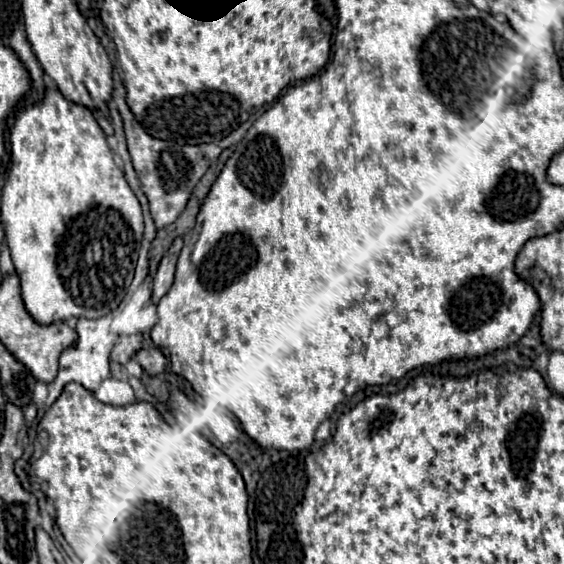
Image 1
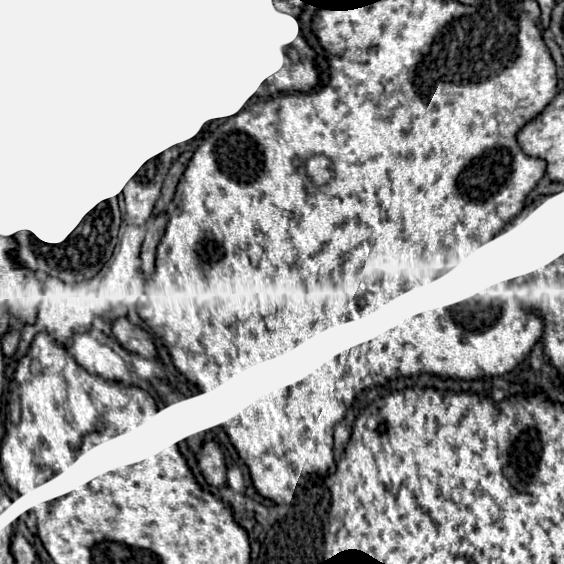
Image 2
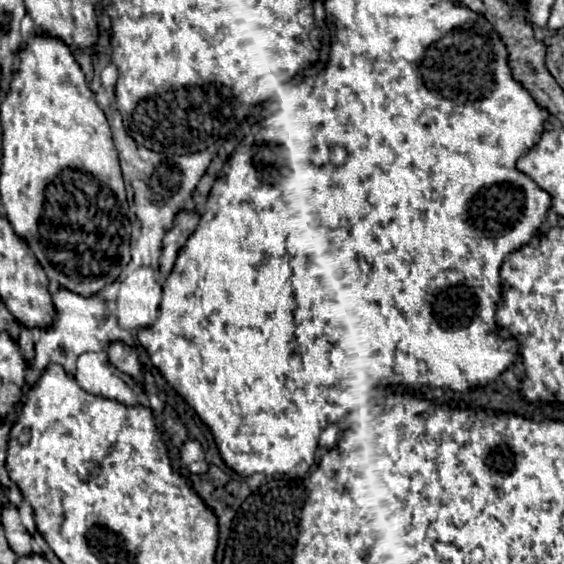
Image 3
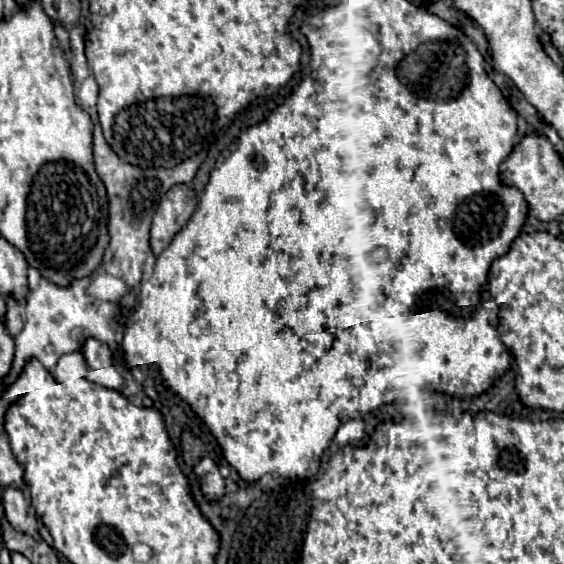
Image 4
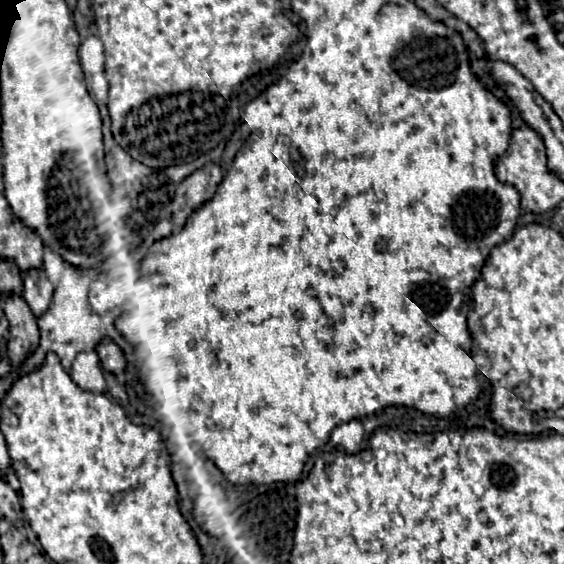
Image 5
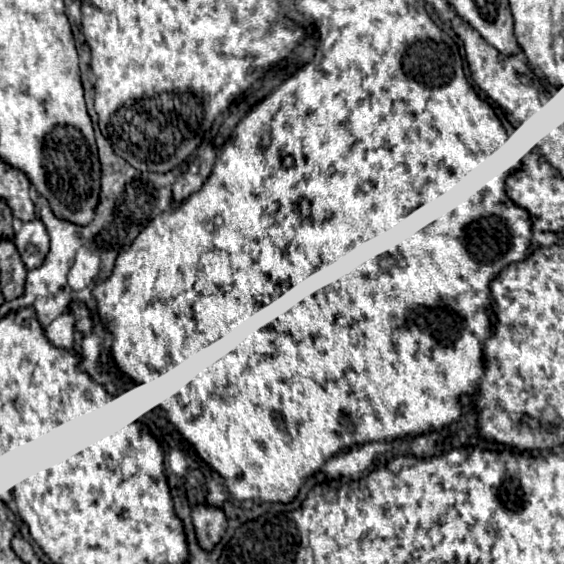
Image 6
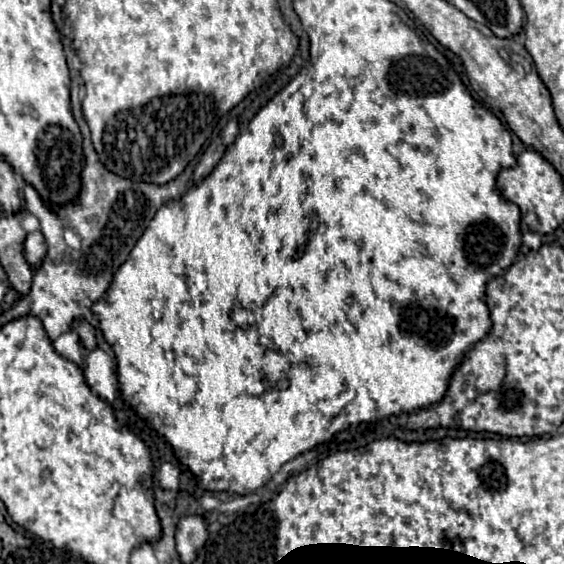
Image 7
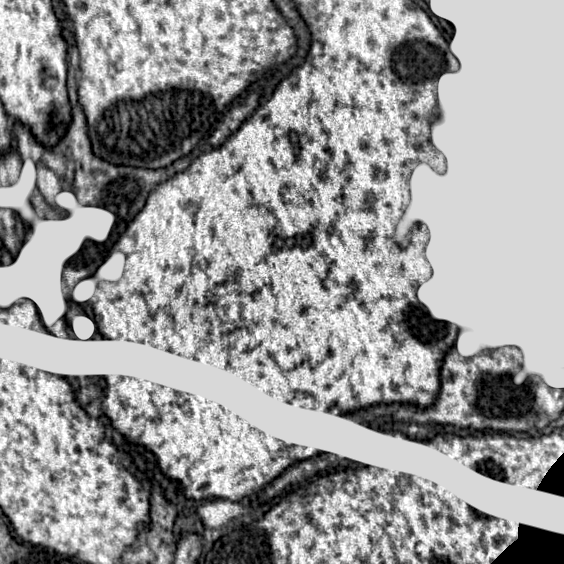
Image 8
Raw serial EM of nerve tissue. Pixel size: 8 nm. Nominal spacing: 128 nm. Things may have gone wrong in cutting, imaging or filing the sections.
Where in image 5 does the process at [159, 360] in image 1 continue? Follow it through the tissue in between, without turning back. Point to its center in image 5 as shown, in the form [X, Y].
[112, 358]

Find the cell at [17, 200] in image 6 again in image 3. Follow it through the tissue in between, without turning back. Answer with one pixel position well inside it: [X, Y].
[20, 284]

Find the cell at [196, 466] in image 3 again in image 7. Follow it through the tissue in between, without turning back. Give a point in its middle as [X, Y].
[192, 531]

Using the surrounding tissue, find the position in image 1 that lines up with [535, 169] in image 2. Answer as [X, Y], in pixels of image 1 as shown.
[559, 200]

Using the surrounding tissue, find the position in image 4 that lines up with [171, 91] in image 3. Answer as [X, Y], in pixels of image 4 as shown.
[159, 95]

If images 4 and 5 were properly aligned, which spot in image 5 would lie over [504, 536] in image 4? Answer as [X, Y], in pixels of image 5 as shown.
[499, 548]

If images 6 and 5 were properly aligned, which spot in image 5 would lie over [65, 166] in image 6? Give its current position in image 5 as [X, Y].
[69, 188]

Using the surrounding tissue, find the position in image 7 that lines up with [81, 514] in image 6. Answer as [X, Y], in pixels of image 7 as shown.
[62, 490]

